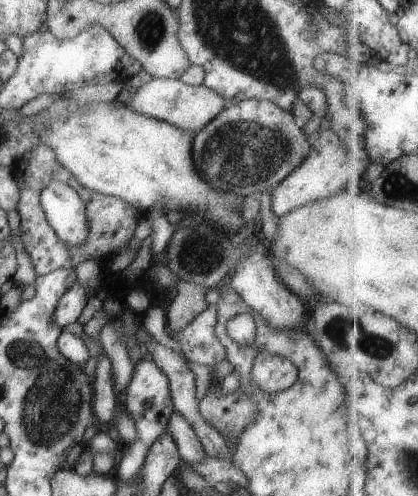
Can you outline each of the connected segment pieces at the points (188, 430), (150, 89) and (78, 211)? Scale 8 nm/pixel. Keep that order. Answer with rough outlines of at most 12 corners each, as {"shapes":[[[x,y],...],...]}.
{"shapes":[[[178,410],[167,429],[182,461],[206,456],[192,424]],[[153,78],[118,104],[197,132],[230,106],[205,85]],[[70,185],[42,189],[47,221],[64,246],[87,241],[87,208]]]}

